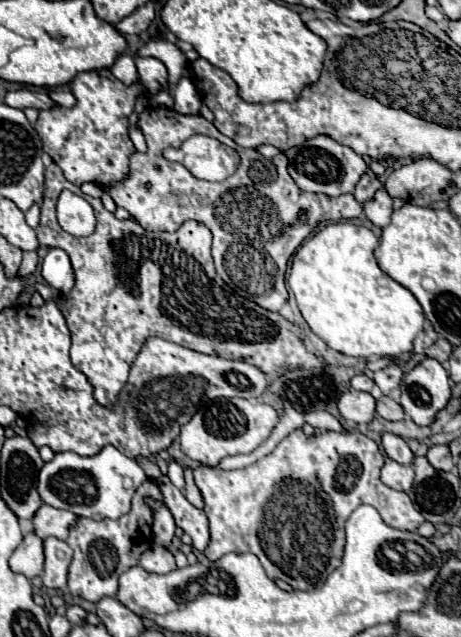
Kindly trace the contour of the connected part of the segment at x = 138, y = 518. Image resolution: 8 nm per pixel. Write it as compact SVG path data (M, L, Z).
M147 480L135 494L135 504L129 514L121 516L119 520L91 520L79 518L77 524L71 528L67 544L73 548L73 562L68 571L67 585L71 594L81 596L89 602L97 602L103 596L117 594L117 578L127 568L139 562L139 556L151 546L151 508L143 502L143 496L153 496L161 500L159 486L153 480Z

